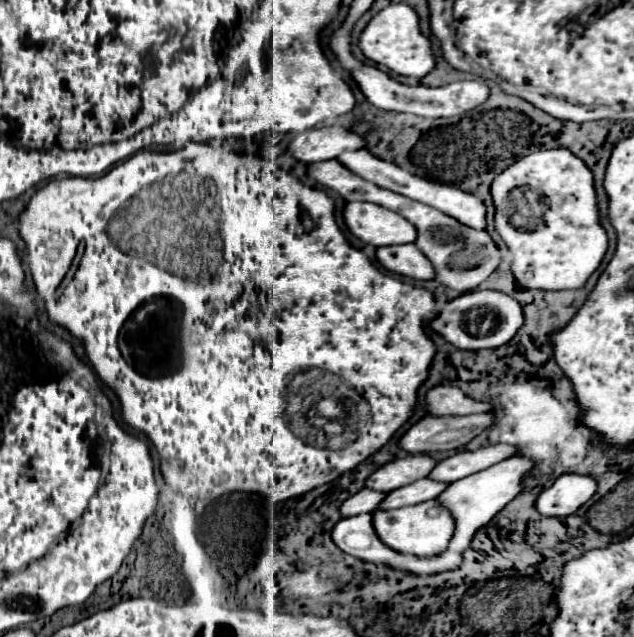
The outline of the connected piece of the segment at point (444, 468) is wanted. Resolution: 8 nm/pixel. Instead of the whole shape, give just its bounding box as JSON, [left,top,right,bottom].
[429,445,515,483]

